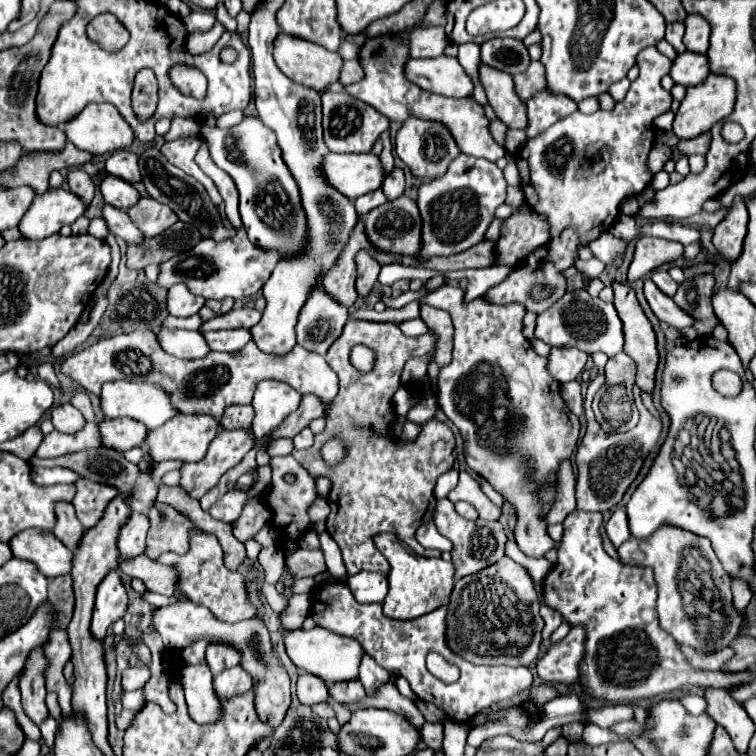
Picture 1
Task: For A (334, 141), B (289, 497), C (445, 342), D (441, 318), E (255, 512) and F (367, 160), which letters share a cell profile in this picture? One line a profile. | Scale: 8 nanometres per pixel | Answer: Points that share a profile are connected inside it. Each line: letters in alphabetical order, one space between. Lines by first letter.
A
B
C D
E
F

